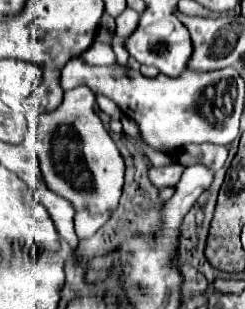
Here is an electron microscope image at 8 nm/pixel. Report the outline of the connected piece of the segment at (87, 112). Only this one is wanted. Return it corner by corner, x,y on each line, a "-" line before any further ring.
75,87
65,91
63,103
53,113
43,113
35,127
37,157
47,187
67,199
73,209
89,209
93,213
107,213
117,209
123,195
125,163
117,145
105,131
95,113
95,95
89,87

